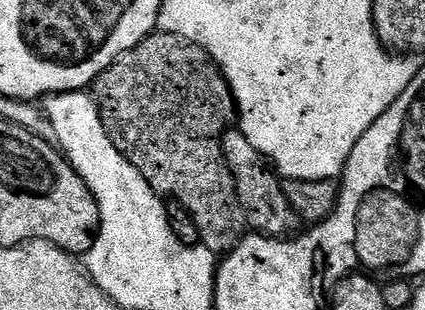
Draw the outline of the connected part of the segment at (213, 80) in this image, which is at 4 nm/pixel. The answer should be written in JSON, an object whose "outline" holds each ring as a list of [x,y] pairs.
{"outline":[[[155,31],[149,37],[144,38],[136,47],[132,47],[126,53],[122,53],[98,76],[98,80],[92,86],[93,92],[98,92],[98,101],[96,97],[96,108],[101,117],[102,126],[106,128],[106,134],[109,135],[112,143],[144,175],[144,179],[154,189],[155,193],[163,198],[175,197],[182,204],[182,209],[188,216],[194,220],[194,225],[198,228],[197,240],[201,244],[209,247],[216,255],[225,255],[242,240],[246,217],[242,214],[240,199],[236,195],[234,180],[230,174],[230,169],[226,166],[226,160],[222,158],[222,136],[226,134],[227,129],[231,128],[236,121],[236,106],[234,104],[234,94],[230,91],[230,86],[226,84],[226,79],[222,75],[221,69],[215,65],[214,61],[208,56],[199,45],[193,45],[188,39],[180,35],[163,33]]]}

